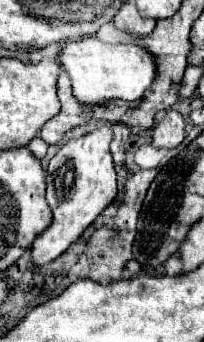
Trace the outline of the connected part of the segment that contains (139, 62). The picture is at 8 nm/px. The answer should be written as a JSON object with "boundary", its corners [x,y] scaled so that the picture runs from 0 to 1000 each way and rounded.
{"boundary":[[[392,111],[324,123],[284,152],[294,193],[353,234],[353,275],[402,304],[490,304],[510,292],[676,292],[745,251],[765,222],[755,170],[667,129],[529,129],[480,111]]]}

